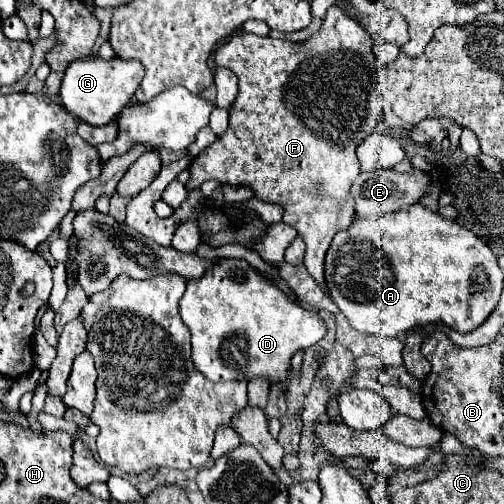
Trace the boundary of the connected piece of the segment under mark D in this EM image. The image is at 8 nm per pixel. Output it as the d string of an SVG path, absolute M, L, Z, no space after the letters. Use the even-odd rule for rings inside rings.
M220 259L200 279L188 281L186 293L180 299L180 315L192 333L192 359L200 373L210 381L252 381L256 377L268 379L272 385L286 385L290 379L290 359L298 351L316 345L324 335L324 323L292 303L280 289L260 277L246 261Z

